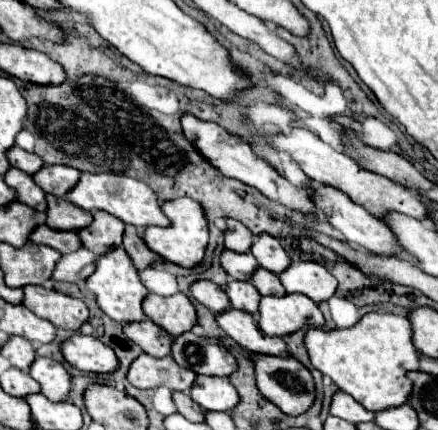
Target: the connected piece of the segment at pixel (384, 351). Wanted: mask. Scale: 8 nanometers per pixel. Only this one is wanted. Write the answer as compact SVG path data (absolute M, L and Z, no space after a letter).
M369 312L351 328L309 328L303 344L311 364L367 410L377 412L407 402L411 382L405 378L405 372L419 370L419 354L411 342L411 324L405 316Z

